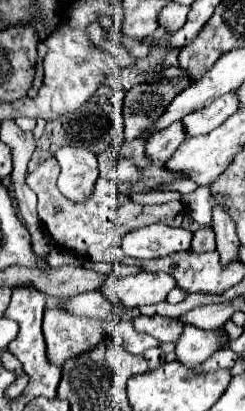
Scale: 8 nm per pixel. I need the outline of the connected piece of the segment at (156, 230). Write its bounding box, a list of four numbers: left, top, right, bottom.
[121,223,193,259]

